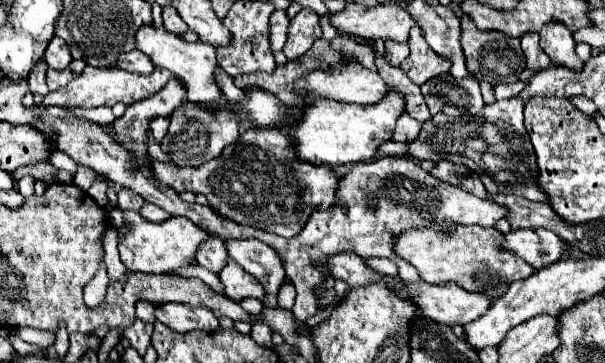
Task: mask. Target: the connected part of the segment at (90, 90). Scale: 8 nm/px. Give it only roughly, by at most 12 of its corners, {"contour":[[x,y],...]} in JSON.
{"contour":[[87,65],[43,99],[50,106],[126,106],[156,94],[172,72],[150,76]]}

